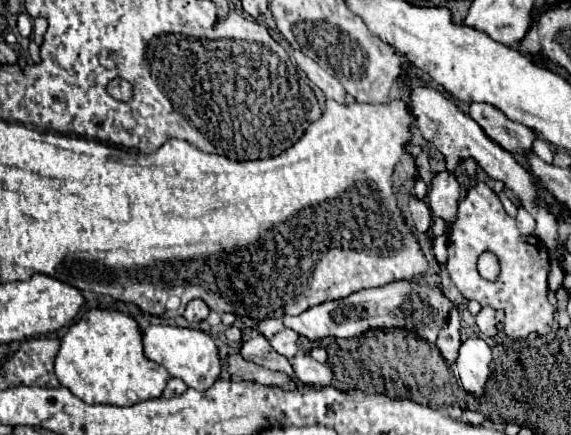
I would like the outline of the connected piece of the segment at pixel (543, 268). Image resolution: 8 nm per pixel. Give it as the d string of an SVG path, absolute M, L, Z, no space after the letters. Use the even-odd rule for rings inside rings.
M477 183L469 189L467 197L459 203L457 223L448 236L447 271L455 287L467 297L477 299L483 307L505 311L505 335L509 339L523 339L529 333L547 335L553 325L555 309L547 301L547 275L549 253L539 239L509 239L509 215L505 213L499 197L485 183ZM491 251L503 263L503 275L497 281L485 281L477 271L477 259L481 253Z

